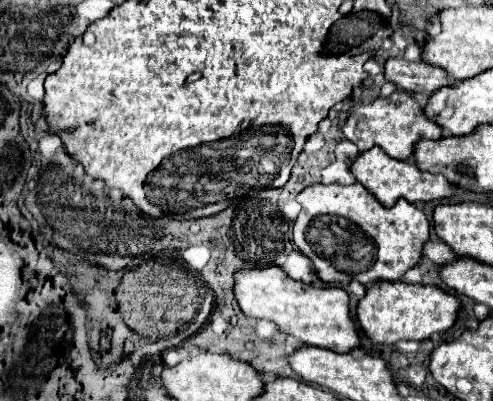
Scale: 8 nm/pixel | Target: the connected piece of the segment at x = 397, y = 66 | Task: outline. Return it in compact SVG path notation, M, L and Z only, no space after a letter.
M389 58L385 62L385 78L401 90L417 90L425 94L451 84L445 70L427 62L407 62L403 58Z

